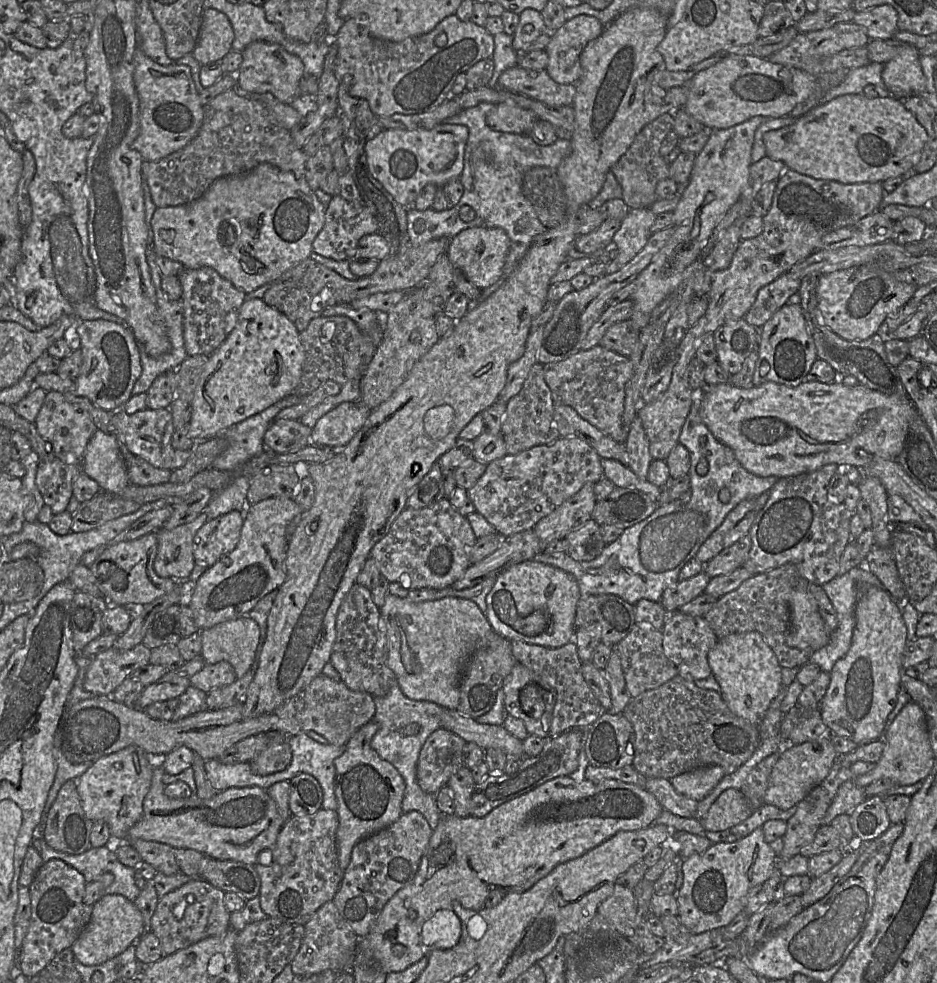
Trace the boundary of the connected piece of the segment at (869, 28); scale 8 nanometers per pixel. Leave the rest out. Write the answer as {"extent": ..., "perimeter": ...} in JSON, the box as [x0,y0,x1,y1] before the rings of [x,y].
{"extent":[852,5,898,40],"perimeter":[[[890,5],[857,12],[852,22],[864,27],[870,40],[892,39],[898,31],[898,13]]]}

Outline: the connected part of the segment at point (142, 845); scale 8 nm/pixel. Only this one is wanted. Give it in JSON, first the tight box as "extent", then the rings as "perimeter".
{"extent":[129,840,180,875],"perimeter":[[[146,840],[130,841],[129,844],[139,853],[142,861],[151,864],[158,872],[165,875],[174,875],[180,872],[173,847]]]}

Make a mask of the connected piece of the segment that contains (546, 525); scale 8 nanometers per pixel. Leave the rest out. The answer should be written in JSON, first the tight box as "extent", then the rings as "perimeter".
{"extent":[533,482,597,550],"perimeter":[[[587,482],[578,492],[535,524],[533,529],[543,550],[551,542],[566,538],[572,530],[592,518],[597,502],[594,485],[594,482]]]}

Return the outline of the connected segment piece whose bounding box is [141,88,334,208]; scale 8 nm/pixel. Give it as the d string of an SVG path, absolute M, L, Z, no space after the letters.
M231 88L224 91L212 100L210 100L206 105L204 105L203 120L200 129L198 130L195 137L183 148L171 153L170 155L164 157L158 161L143 161L141 173L146 179L148 188L150 190L151 198L153 203L157 208L169 207L169 206L180 206L190 203L198 198L200 198L208 187L218 178L232 175L239 175L251 171L260 163L269 163L282 171L292 172L296 178L304 178L309 187L315 191L319 188L321 182L333 169L333 160L330 153L329 146L322 145L315 154L307 155L301 148L297 147L292 140L290 130L280 126L274 119L274 117L268 112L268 110L258 101L252 100L247 97L247 92L242 92L238 88Z

